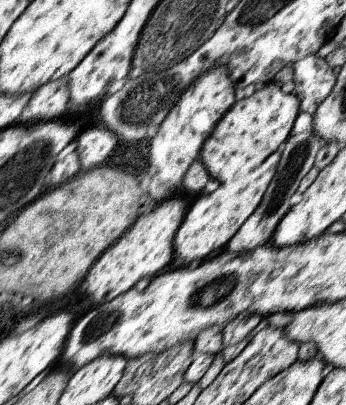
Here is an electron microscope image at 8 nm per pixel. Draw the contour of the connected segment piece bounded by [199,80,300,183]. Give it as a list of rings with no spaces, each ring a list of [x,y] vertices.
[[[275,80],[256,90],[250,97],[234,101],[200,149],[199,158],[211,178],[220,183],[231,182],[262,164],[268,156],[282,148],[298,112],[298,97],[293,92],[285,94],[281,84]]]

